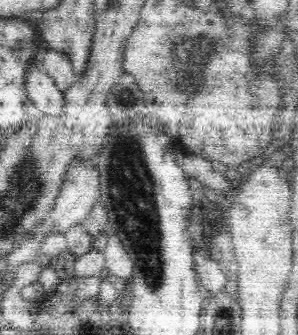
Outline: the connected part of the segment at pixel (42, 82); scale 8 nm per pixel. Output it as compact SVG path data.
M33 61L25 75L27 98L45 116L62 116L64 94L54 80L42 69L42 64Z

